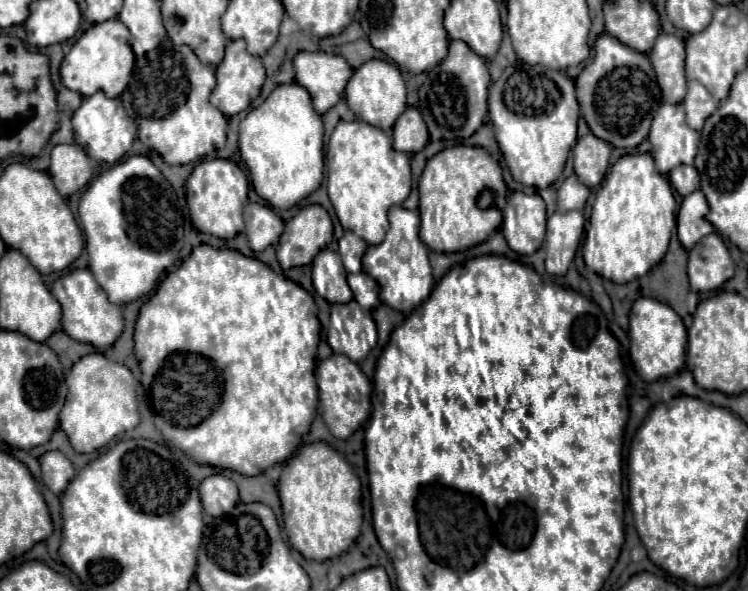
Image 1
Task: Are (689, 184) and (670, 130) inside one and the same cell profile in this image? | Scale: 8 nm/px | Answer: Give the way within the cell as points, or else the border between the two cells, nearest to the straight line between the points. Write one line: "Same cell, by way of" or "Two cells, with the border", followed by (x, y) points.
Two cells, with the border (667, 177), (668, 174), (679, 165), (694, 164)

